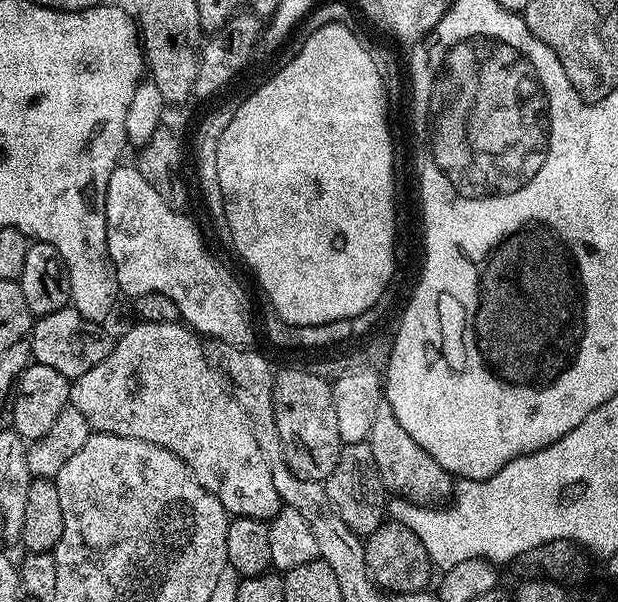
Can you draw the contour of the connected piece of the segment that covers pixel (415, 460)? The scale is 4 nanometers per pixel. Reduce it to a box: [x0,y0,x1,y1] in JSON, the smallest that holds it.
[367,411,455,506]

